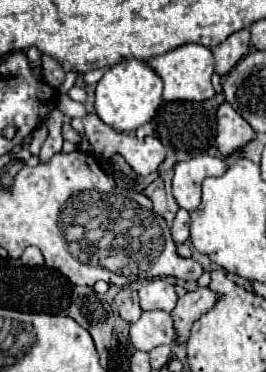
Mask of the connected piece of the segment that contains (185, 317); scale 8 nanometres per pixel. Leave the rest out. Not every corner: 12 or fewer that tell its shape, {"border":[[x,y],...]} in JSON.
{"border":[[210,286],[188,292],[172,310],[180,344],[220,294]]}

